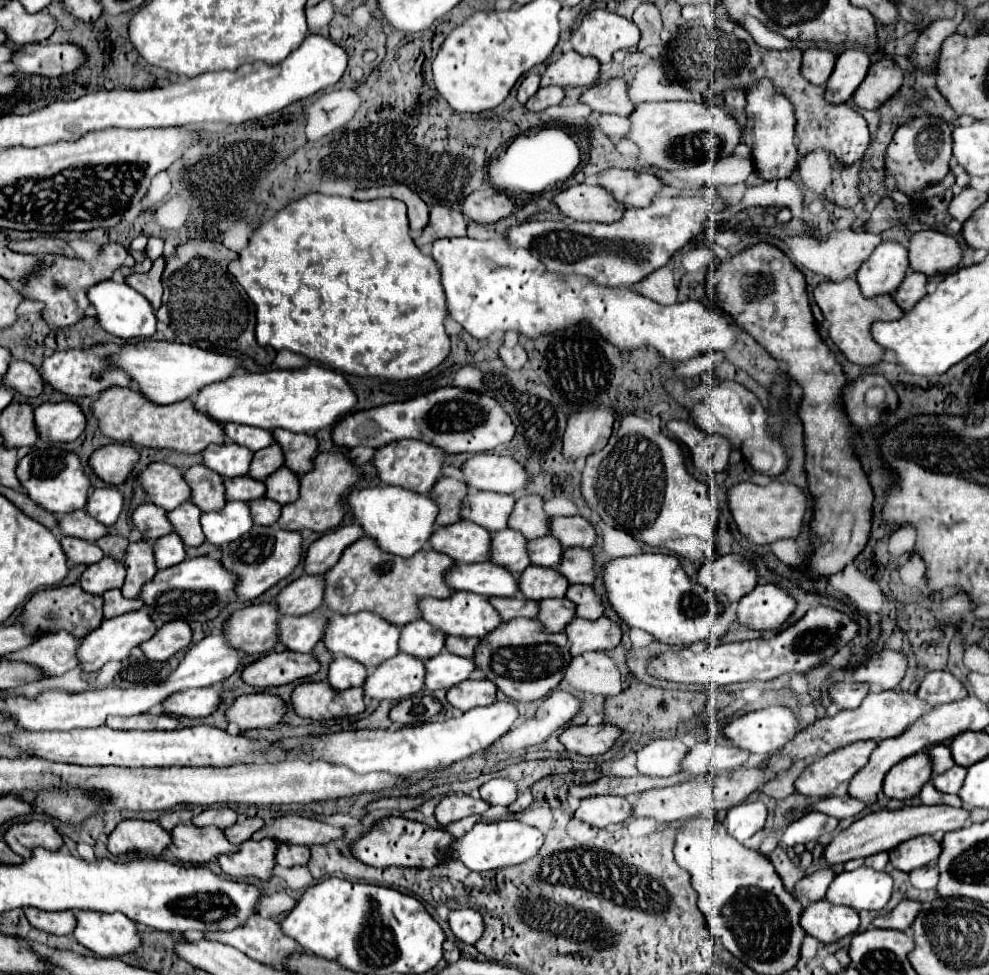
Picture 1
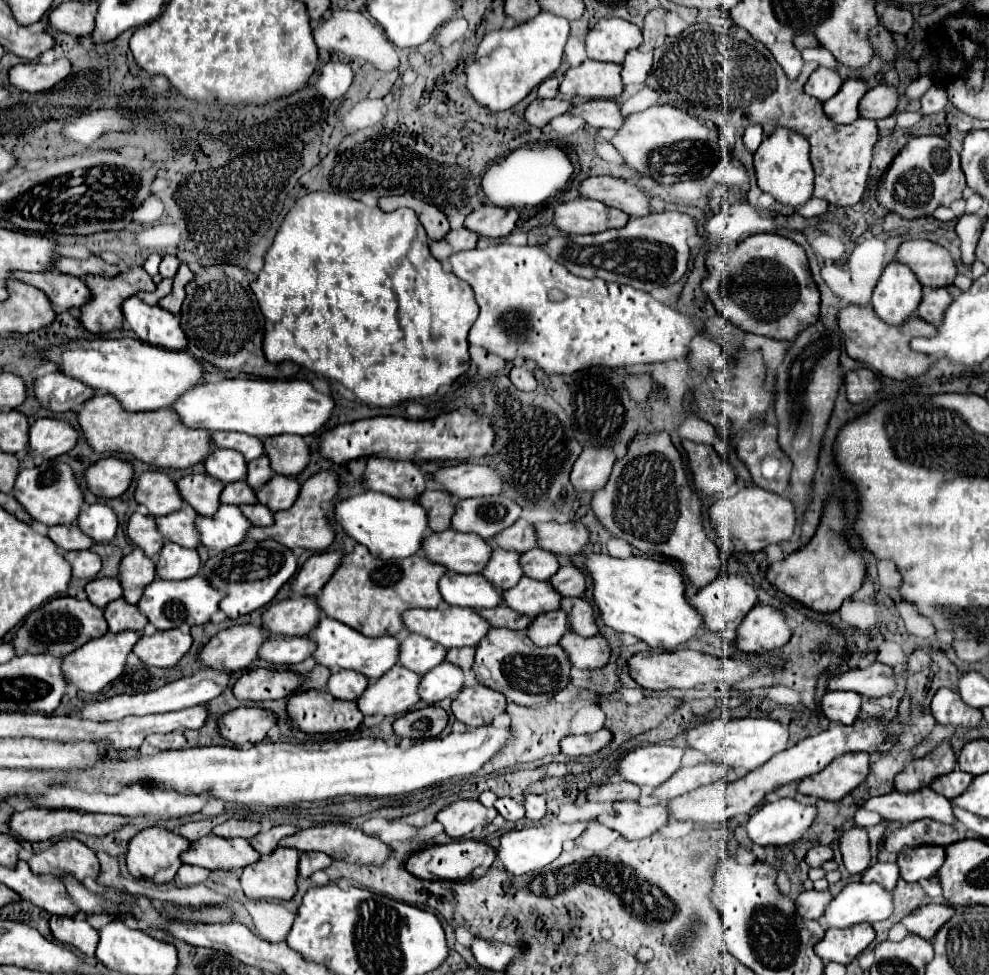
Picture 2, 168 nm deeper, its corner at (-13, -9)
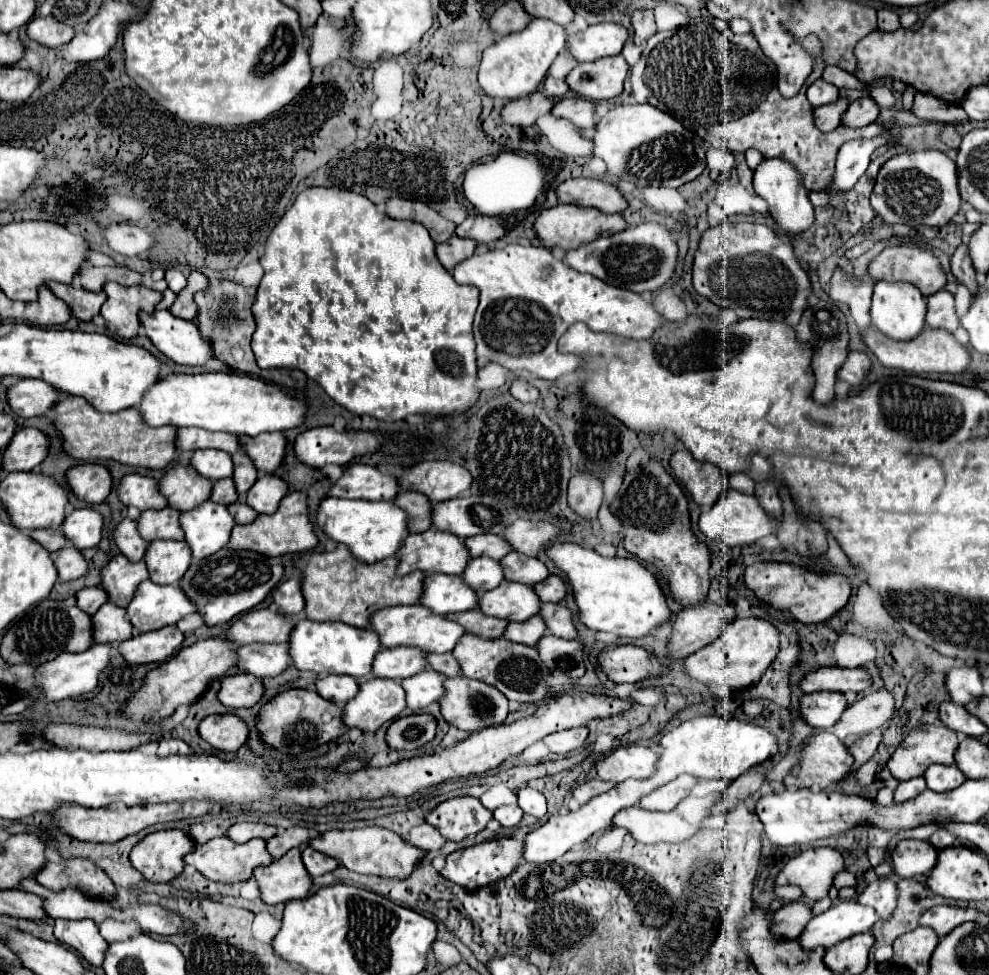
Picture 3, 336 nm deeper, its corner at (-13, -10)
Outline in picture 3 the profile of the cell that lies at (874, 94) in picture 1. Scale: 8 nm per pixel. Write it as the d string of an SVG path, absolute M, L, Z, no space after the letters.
M861 97L847 107L841 125L847 129L859 129L871 125L873 121L877 121L877 117L879 117L879 105L871 97Z

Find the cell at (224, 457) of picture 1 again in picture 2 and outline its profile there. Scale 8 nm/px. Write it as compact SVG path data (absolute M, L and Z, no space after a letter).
M217 448L205 458L205 470L209 476L231 484L239 482L247 476L247 460L237 450L223 450Z

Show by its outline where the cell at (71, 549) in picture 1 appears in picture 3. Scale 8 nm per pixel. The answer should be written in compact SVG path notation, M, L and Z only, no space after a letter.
M63 547L55 553L51 553L51 559L57 567L59 581L73 581L87 573L87 561L75 547Z

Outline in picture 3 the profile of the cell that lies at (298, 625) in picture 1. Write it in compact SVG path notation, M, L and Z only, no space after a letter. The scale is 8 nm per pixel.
M253 643L237 649L237 669L239 673L253 675L257 679L277 677L289 667L289 653L287 643L283 645L267 645L267 643Z

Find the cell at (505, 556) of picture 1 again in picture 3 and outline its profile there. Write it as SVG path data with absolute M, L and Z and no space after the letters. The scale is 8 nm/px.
M477 557L467 563L465 571L459 577L465 579L465 583L479 593L497 587L503 581L503 571L497 561L487 557Z

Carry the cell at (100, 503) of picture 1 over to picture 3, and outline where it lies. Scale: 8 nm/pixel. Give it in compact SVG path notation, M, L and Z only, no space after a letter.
M89 507L75 509L61 523L65 539L71 541L73 547L79 551L95 547L101 541L101 527L103 527L103 517Z

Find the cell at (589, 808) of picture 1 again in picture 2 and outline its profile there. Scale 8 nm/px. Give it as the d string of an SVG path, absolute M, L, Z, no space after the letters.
M613 802L611 812L605 812L595 820L619 832L627 840L639 840L639 838L651 836L661 826L665 826L667 818L669 814L665 806L645 808L637 802Z

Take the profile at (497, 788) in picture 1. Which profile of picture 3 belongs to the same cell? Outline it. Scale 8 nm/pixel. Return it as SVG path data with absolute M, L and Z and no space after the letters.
M503 805L493 811L493 817L499 821L501 827L515 827L521 821L523 811L517 805Z

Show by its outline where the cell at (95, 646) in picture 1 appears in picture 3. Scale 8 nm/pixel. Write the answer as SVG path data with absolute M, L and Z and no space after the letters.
M91 645L83 653L61 653L53 661L47 661L35 669L35 683L39 683L39 689L43 691L43 697L47 701L63 701L69 697L79 697L81 693L89 693L97 687L99 673L109 663L109 645Z

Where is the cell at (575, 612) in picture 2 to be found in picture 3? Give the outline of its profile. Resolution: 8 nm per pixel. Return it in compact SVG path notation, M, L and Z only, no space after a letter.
M541 603L539 609L543 621L547 623L547 633L561 639L575 639L577 629L571 621L571 611L561 603Z

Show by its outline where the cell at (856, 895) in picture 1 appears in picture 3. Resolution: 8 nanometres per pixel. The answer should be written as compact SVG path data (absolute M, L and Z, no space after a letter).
M837 899L825 913L807 923L797 941L807 953L817 947L829 949L857 933L869 931L877 919L873 907L865 907L853 899Z

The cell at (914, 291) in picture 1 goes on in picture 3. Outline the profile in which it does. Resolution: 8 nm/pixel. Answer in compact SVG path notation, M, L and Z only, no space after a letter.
M941 289L935 295L927 297L927 325L951 333L959 327L959 317L955 313L955 299L949 291Z

